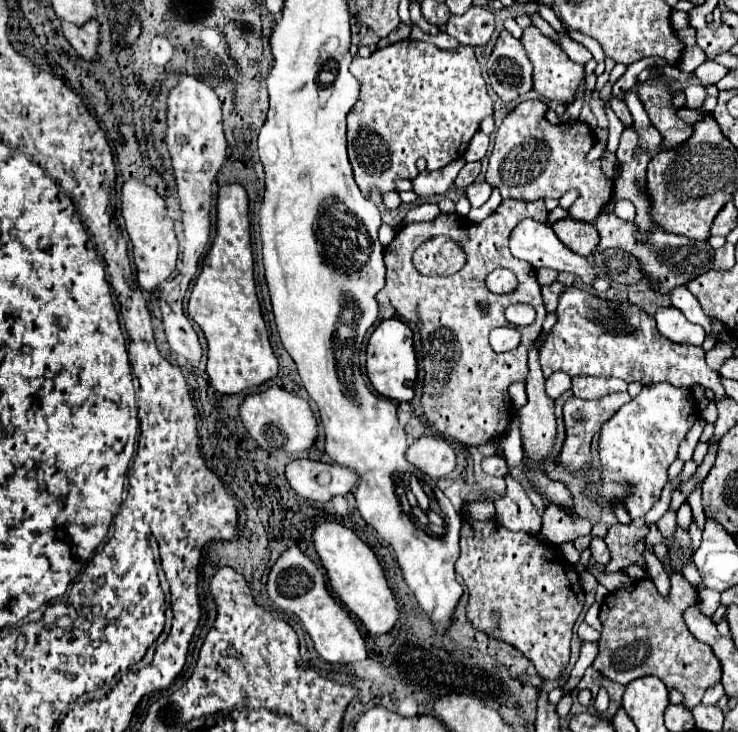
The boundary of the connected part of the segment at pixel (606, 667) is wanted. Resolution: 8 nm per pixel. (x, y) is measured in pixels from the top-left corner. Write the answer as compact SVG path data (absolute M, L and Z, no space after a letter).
M666 569L666 573L672 583L668 599L654 589L650 579L638 581L632 591L618 589L604 599L598 615L604 629L592 667L602 677L622 685L644 675L656 675L666 683L666 689L684 693L684 705L692 709L702 701L704 691L720 681L722 671L712 649L706 643L694 641L682 621L682 609L686 609L690 601L698 601L696 589L680 573L672 573L670 569Z

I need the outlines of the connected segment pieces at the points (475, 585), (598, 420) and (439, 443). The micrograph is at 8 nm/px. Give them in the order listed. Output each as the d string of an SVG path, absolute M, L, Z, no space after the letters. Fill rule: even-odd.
M462 517L460 529L460 557L456 561L456 573L464 579L468 589L466 617L474 629L492 635L516 647L532 665L542 679L558 679L570 657L570 641L574 633L574 623L584 607L584 589L578 571L562 557L558 545L540 541L532 533L514 533L492 521L476 521Z
M628 391L624 393L612 393L606 395L602 399L596 401L584 401L578 397L568 397L564 401L564 425L566 425L566 439L564 439L564 447L562 453L558 455L558 465L568 469L568 473L574 475L574 471L586 471L592 465L592 455L590 455L590 441L592 437L600 431L600 427L624 405L628 403L632 397L628 395Z
M442 437L416 439L406 451L406 459L432 479L446 477L456 467L456 453L450 441Z

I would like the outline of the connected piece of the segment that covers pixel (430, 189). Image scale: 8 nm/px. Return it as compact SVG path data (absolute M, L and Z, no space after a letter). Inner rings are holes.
M464 157L448 163L442 169L436 171L422 171L412 183L414 183L414 191L418 193L418 197L432 197L432 195L442 195L450 189L450 185L454 183L460 167L464 165Z

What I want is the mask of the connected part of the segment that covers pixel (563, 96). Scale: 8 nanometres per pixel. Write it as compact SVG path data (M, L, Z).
M534 25L524 29L522 45L534 65L534 91L548 101L558 101L568 107L576 99L576 89L584 79L584 65L574 63L556 43L552 43L548 37L544 37L540 33L540 29Z

